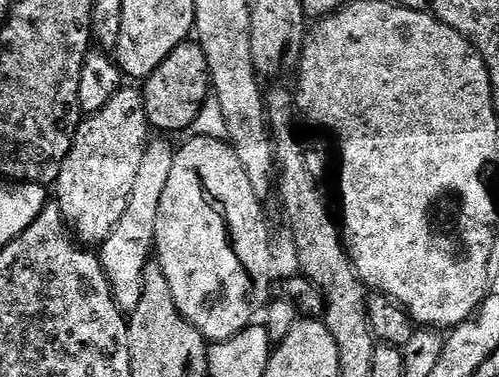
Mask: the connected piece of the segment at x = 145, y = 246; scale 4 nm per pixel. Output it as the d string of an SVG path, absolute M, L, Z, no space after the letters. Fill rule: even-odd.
M149 138L142 165L138 169L138 181L134 181L134 191L130 193L130 201L126 205L126 213L122 213L122 221L118 221L118 225L106 236L98 251L105 277L112 287L112 298L125 313L138 309L138 301L142 298L144 270L153 258L152 242L156 239L156 231L158 232L162 193L174 165L176 151L164 139L167 138Z

